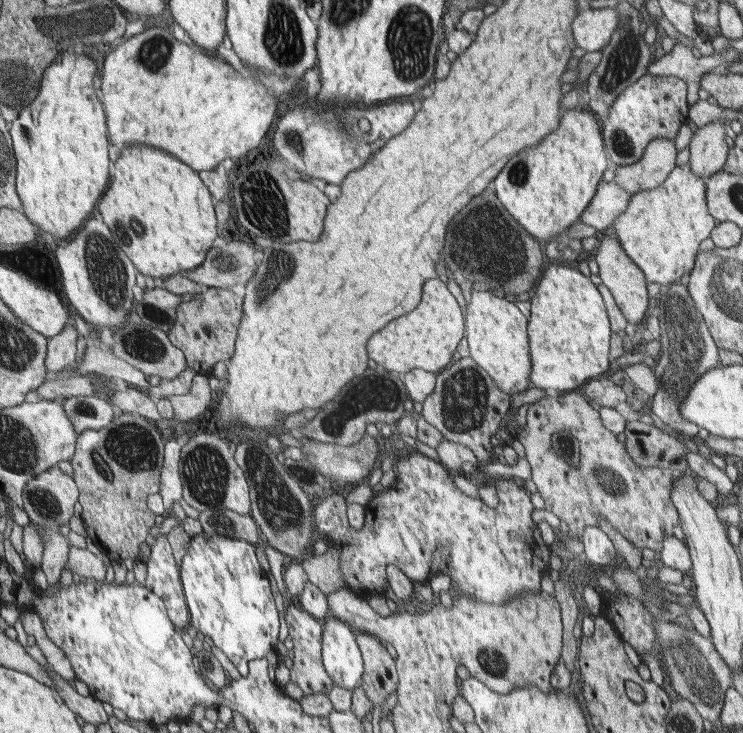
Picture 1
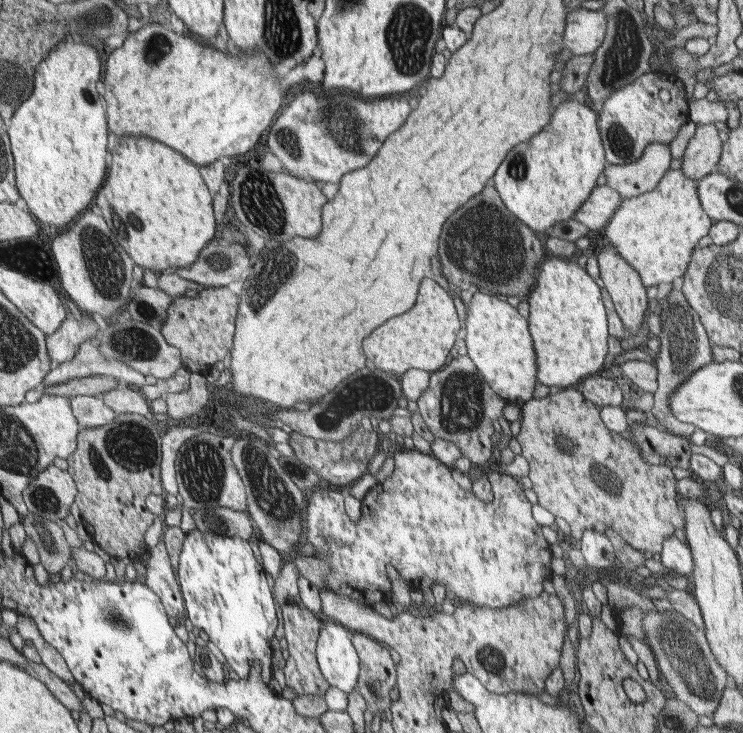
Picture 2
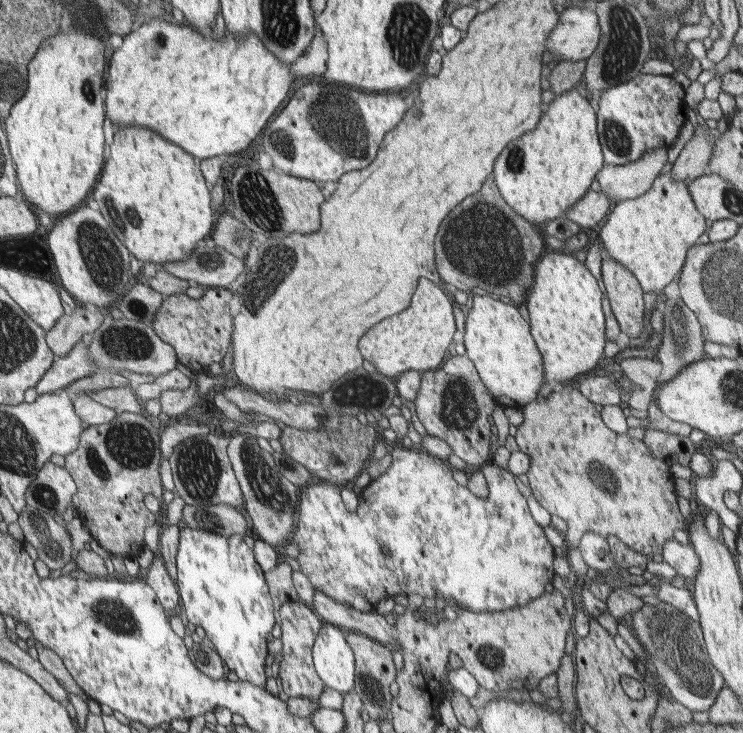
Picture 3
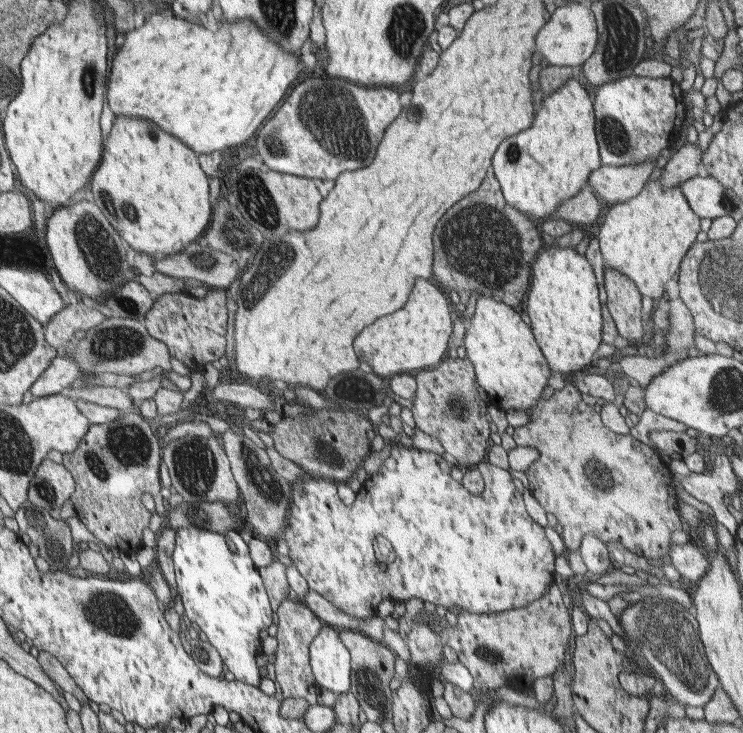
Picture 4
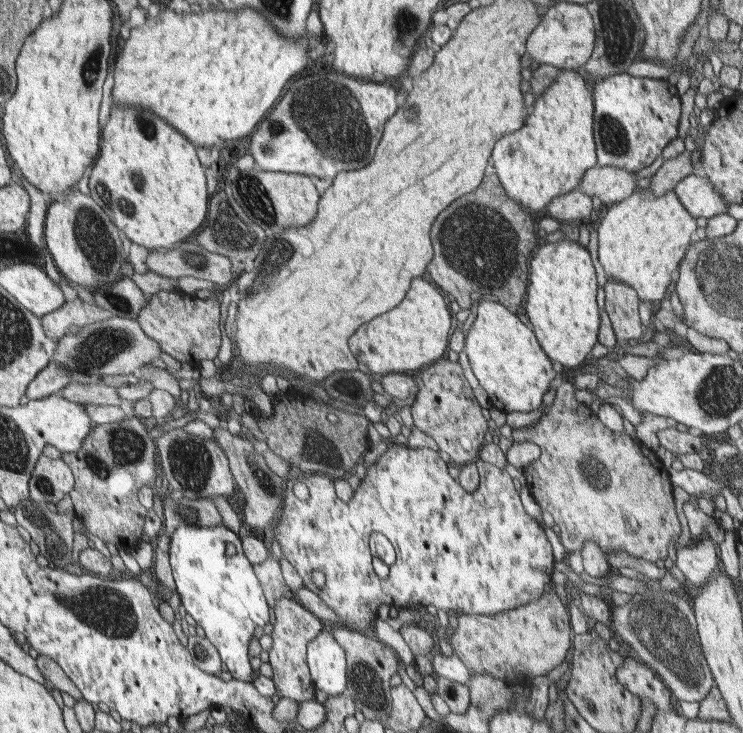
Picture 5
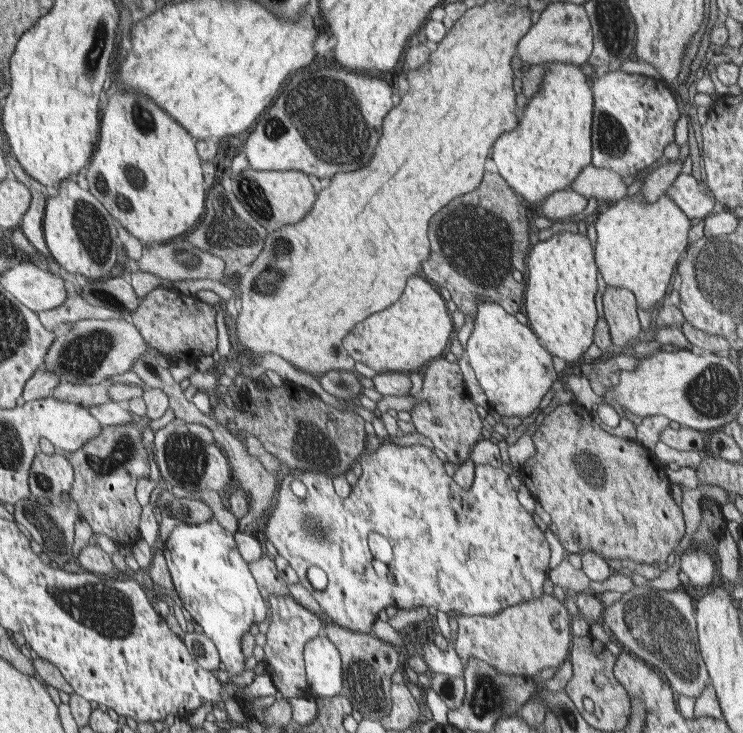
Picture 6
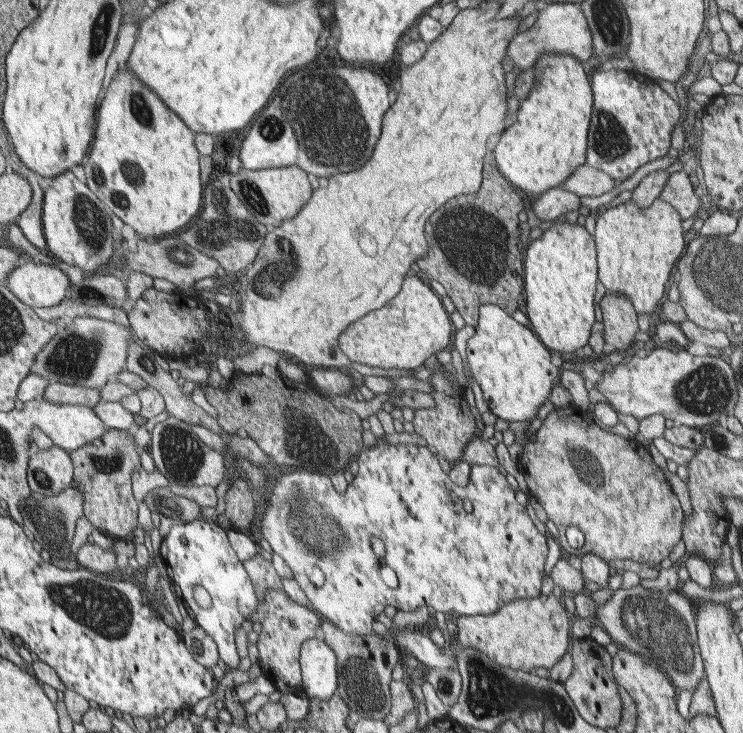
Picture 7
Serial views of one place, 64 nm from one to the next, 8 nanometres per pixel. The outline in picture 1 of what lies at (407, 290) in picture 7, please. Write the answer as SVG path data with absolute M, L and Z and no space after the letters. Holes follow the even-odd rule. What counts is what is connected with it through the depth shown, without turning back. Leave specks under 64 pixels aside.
M439 279L425 282L426 296L422 296L422 304L410 312L410 316L402 316L394 320L394 324L386 324L382 332L370 338L370 356L381 370L398 372L403 375L417 369L439 373L452 362L452 354L456 352L456 344L464 336L464 316L460 312L457 300Z

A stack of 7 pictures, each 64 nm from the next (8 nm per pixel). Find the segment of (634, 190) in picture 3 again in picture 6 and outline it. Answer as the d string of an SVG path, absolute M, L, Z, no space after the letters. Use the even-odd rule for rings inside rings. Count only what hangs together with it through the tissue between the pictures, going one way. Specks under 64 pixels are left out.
M590 164L574 178L570 183L570 189L586 199L611 200L612 204L624 198L628 185L624 184L623 177L618 172L608 168L596 168Z

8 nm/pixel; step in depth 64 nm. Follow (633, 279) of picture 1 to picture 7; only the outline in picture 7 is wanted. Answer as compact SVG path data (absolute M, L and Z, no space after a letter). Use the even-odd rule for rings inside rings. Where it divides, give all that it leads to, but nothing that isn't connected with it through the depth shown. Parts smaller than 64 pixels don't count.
M608 295L600 301L607 350L619 351L632 346L638 330L633 301L623 295Z

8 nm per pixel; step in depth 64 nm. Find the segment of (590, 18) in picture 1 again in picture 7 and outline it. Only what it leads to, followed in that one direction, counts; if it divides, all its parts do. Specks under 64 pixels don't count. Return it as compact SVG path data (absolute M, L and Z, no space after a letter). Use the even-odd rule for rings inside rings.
M549 3L532 27L518 33L506 47L506 58L512 60L517 72L525 71L544 53L566 53L578 60L588 60L594 54L593 33L578 3Z

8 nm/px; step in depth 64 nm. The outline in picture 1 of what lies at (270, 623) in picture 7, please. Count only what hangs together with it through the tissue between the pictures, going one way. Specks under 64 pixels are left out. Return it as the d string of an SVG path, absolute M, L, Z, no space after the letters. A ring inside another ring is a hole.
M288 601L285 610L286 622L288 626L288 634L291 642L294 644L292 652L294 657L288 663L290 670L290 682L294 682L296 686L302 689L304 695L313 695L316 693L327 694L333 688L334 682L328 676L324 662L322 662L322 635L323 621L314 618L310 613L300 608L295 601Z

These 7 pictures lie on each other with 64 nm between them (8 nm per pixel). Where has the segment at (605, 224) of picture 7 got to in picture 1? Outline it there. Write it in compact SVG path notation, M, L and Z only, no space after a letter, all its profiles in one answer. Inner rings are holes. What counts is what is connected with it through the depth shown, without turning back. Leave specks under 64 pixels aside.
M688 164L676 166L674 170L664 179L664 182L653 188L642 192L636 192L630 197L630 203L625 212L620 216L609 230L614 236L625 254L642 269L645 280L658 285L670 285L676 283L676 278L685 278L694 267L695 257L699 252L700 243L711 236L716 227L715 219L708 211L708 200L706 200L706 178L696 176Z

